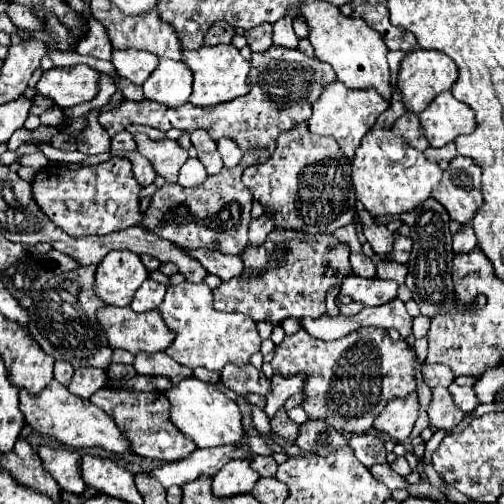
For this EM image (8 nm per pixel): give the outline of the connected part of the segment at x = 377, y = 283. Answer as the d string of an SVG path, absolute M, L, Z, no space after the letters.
M351 274L343 280L341 294L365 306L381 306L397 298L397 288L399 286L393 280L381 280L381 278L367 280L367 278L357 278L355 274Z

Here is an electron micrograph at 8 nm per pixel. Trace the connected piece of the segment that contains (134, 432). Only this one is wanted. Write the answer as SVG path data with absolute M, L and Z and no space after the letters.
M107 386L95 392L89 400L115 420L121 434L129 440L131 452L137 456L155 460L183 460L197 448L195 442L177 430L177 426L169 420L169 400L163 392L135 392Z

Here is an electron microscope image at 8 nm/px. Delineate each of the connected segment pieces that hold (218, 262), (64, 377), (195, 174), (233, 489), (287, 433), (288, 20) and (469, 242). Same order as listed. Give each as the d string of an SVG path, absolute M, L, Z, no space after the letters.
M197 248L197 250L185 250L191 258L195 258L209 274L219 276L223 282L237 278L243 270L243 262L239 256L227 256L209 248Z
M55 362L55 380L67 386L71 382L71 376L73 376L73 366L69 366L69 362Z
M189 158L185 166L179 172L179 184L181 186L197 186L207 178L205 166L197 158Z
M229 460L215 476L213 476L213 492L217 496L233 496L251 492L259 474L253 472L249 460Z
M279 408L277 414L275 414L269 422L271 422L271 430L273 430L273 434L277 434L279 438L283 438L283 440L287 440L287 442L293 442L293 440L297 438L299 424L295 424L295 422L287 416L285 408Z
M289 10L285 18L277 20L273 24L273 44L275 46L285 46L285 48L297 48L297 36L293 32L293 16L297 10Z
M463 224L463 228L453 236L453 250L457 254L461 252L469 252L477 246L477 238L475 238L475 232L473 232L473 226L471 224Z

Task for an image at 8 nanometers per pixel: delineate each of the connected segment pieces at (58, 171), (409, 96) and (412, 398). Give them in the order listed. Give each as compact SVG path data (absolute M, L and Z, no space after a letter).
M111 158L95 166L69 170L65 166L47 166L33 180L33 196L49 220L73 238L105 236L137 226L143 220L139 212L141 184L135 180L129 160Z
M413 50L405 56L399 68L399 88L403 94L403 104L409 112L419 114L423 112L437 94L451 90L451 86L457 80L457 66L453 60L447 58L443 52L431 52L431 50Z
M413 392L405 398L389 400L385 410L377 416L375 428L379 432L389 434L395 442L403 442L409 438L417 418L419 418L419 400L417 392Z

